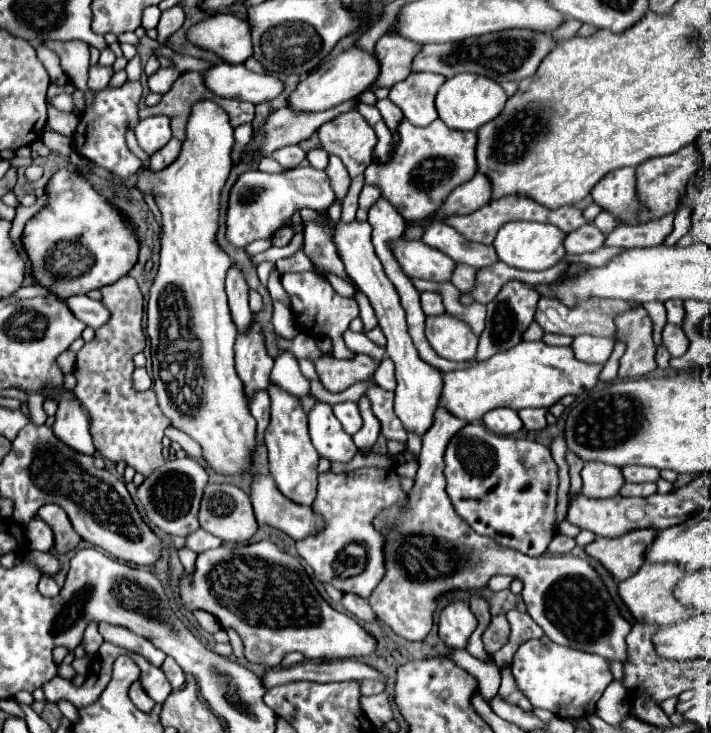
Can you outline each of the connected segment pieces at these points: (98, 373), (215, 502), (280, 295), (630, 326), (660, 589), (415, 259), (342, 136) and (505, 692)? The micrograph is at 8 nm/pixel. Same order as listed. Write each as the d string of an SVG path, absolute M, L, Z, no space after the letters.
M123 276L117 282L103 286L101 294L101 302L109 308L111 318L105 328L99 328L95 332L95 338L77 352L73 370L77 384L73 392L77 398L81 398L83 406L93 418L91 434L99 454L107 456L113 462L123 458L137 472L149 476L155 468L165 464L161 438L165 428L171 426L171 420L161 412L153 390L135 392L131 386L131 374L135 370L133 356L141 352L147 342L141 328L143 296L135 278L131 276Z
M207 484L203 500L201 500L201 512L199 512L199 522L201 528L211 532L213 536L221 538L227 544L239 544L239 542L247 542L253 538L253 534L257 532L257 520L251 508L251 500L249 496L233 486L233 484Z
M273 268L271 274L269 274L267 290L269 290L271 298L277 298L277 300L281 300L281 302L285 302L285 304L289 306L289 300L285 300L285 290L281 288L281 282L279 282L279 272L277 272L277 268Z
M639 306L623 316L617 316L617 336L627 344L627 350L621 358L619 378L639 378L657 370L655 362L655 344L651 338L651 318L645 308Z
M643 564L637 570L637 574L619 582L619 596L637 622L655 624L655 626L671 626L687 616L685 608L681 608L677 600L673 600L673 588L681 576L683 574L677 572L673 564Z
M403 238L393 244L395 258L401 264L403 272L409 278L421 278L431 282L449 282L455 270L455 262L449 260L443 252L423 244L423 242L407 242Z
M357 108L349 110L349 112L343 112L339 114L337 118L325 122L319 130L319 140L321 140L321 148L325 148L329 154L335 154L343 160L343 164L347 166L349 170L349 176L351 176L351 186L349 186L349 192L347 196L343 198L343 216L341 216L341 222L343 224L349 224L355 220L355 212L357 212L357 198L359 198L359 192L363 188L363 176L361 172L373 162L373 148L377 144L377 134L375 130L367 124L367 120L357 112Z
M501 670L501 674L503 674L503 678L501 678L501 686L499 686L499 698L501 700L505 700L505 702L509 702L509 704L517 704L519 708L523 708L525 712L531 712L533 710L533 706L531 706L531 702L517 690L517 686L513 684L513 676L511 676L511 672L509 670Z

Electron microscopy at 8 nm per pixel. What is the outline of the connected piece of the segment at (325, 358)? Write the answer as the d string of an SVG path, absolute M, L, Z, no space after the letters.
M323 354L319 360L315 360L315 372L319 376L319 382L329 392L343 392L355 382L367 380L369 376L373 376L377 366L379 362L365 354L357 354L349 360L339 360L331 354Z

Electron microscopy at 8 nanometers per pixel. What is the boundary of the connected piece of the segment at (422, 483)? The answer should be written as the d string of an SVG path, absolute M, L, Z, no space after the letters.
M437 406L435 410L435 420L433 426L423 434L423 448L419 454L419 470L415 476L415 488L409 494L409 508L401 512L399 508L385 510L377 520L377 528L387 534L387 544L385 544L385 568L387 574L383 576L381 584L373 590L369 596L369 604L373 612L377 614L379 620L383 620L397 636L405 640L423 640L431 626L433 626L433 610L435 610L435 598L441 596L447 590L461 590L461 588L483 588L493 574L509 574L517 576L523 582L523 600L527 606L529 616L543 628L545 636L551 638L555 644L599 654L603 658L619 660L625 656L625 636L631 630L631 624L621 618L615 602L611 600L607 588L599 580L597 572L581 558L573 556L525 556L521 552L513 552L511 548L501 548L499 544L493 544L487 536L477 536L457 512L453 512L453 504L449 496L445 494L445 448L449 440L463 428L467 426L465 420L453 416L449 410L443 406Z

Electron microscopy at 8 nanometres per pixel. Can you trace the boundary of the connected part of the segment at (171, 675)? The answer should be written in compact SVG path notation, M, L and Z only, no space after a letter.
M167 656L165 662L163 662L163 666L161 666L161 670L165 672L165 676L171 682L173 690L177 690L177 688L181 688L185 684L185 674L183 674L183 670L179 668L179 664L173 658Z

